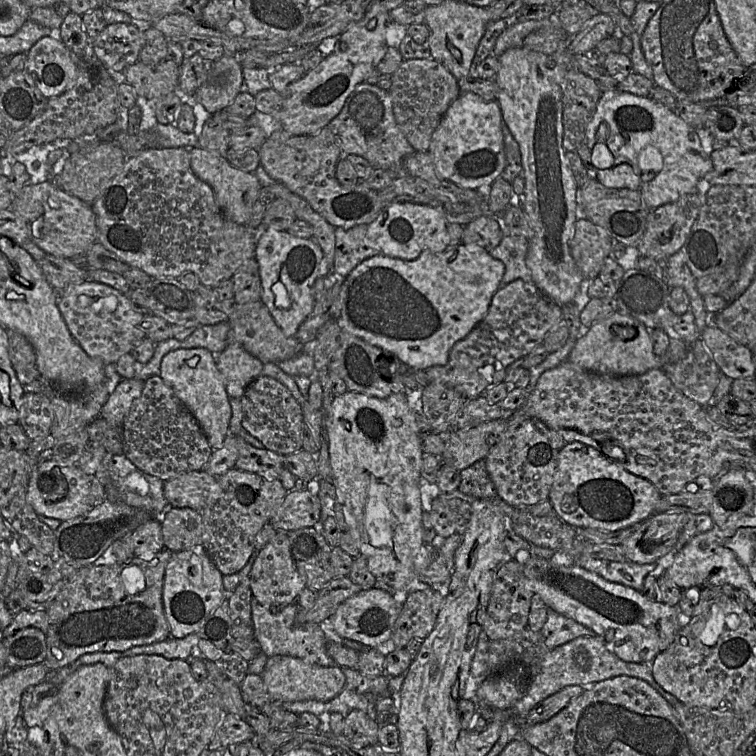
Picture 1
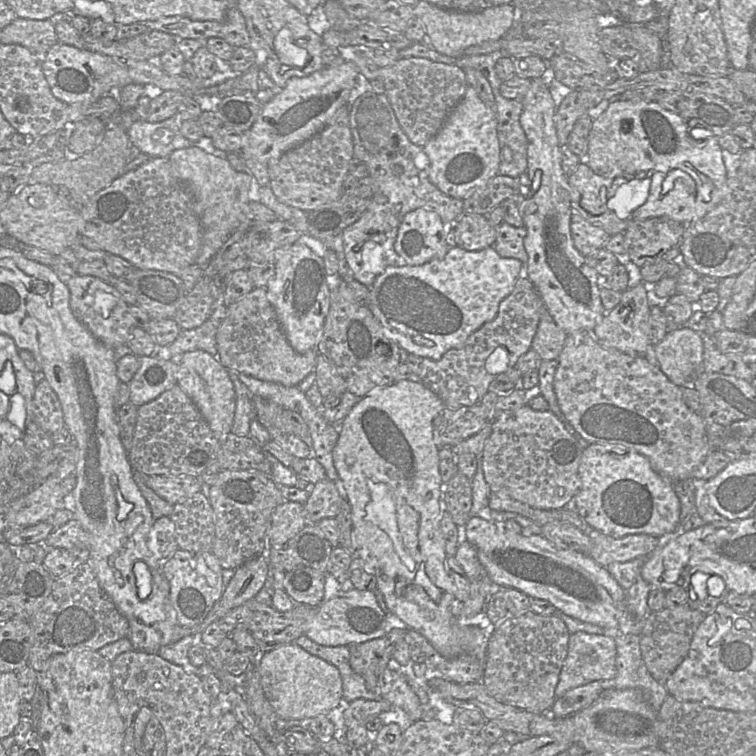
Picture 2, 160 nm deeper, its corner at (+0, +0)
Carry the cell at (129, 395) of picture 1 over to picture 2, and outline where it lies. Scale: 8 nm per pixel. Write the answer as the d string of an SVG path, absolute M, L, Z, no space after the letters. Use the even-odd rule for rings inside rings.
M156 355L138 358L140 367L128 385L129 401L140 407L176 384L177 364Z

